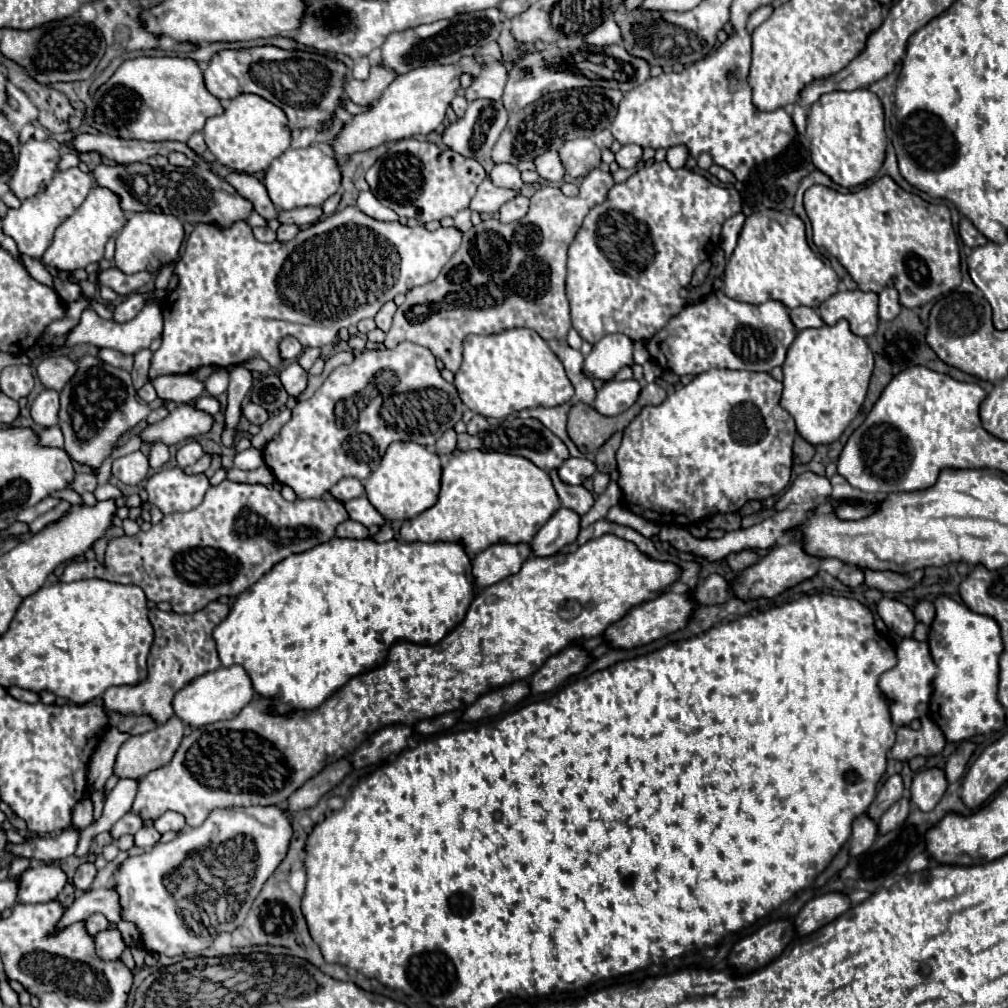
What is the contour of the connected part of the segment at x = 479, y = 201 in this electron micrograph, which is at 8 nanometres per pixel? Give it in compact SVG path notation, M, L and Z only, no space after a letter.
M484 179L480 183L474 199L470 201L470 209L478 211L478 213L486 213L490 217L496 217L498 207L502 207L506 201L512 201L516 195L520 195L520 191L502 189L502 187L496 187L490 179Z

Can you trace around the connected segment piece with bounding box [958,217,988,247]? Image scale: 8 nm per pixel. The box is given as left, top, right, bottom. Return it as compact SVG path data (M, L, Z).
M962 217L960 219L960 227L958 227L958 233L962 237L962 241L968 245L968 247L978 247L978 245L984 245L988 239L966 219Z

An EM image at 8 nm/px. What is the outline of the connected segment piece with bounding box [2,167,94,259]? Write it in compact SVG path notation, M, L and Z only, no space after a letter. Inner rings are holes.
M78 167L58 171L54 175L54 179L50 181L50 185L42 193L38 193L30 199L24 199L20 209L10 209L8 211L6 219L2 221L4 233L8 233L16 241L18 251L22 255L30 255L34 259L40 259L44 255L44 251L50 247L56 227L82 205L88 191L92 189L92 185L94 185L92 177L88 173L82 173Z

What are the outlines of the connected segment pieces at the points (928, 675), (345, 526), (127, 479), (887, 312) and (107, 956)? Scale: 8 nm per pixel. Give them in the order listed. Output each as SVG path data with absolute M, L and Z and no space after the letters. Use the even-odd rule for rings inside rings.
M912 637L902 639L902 643L896 647L898 663L890 671L880 675L880 691L890 701L890 715L894 725L908 725L912 719L922 719L928 713L930 703L930 689L932 689L932 677L936 675L936 665L930 657L928 643L920 643Z
M348 519L344 523L338 525L336 529L336 537L350 537L350 539L366 539L368 537L368 529L364 525L358 525L356 521Z
M142 451L118 457L112 463L112 475L126 485L140 485L148 477L148 469L148 457Z
M884 289L880 293L880 307L878 307L878 313L880 313L880 319L882 321L892 321L898 317L900 313L900 303L898 303L898 293L896 289Z
M116 927L98 933L94 939L96 939L98 955L100 955L104 961L118 959L118 957L122 955L122 951L126 949L126 943L124 943L124 939L122 939L122 933L120 933Z

